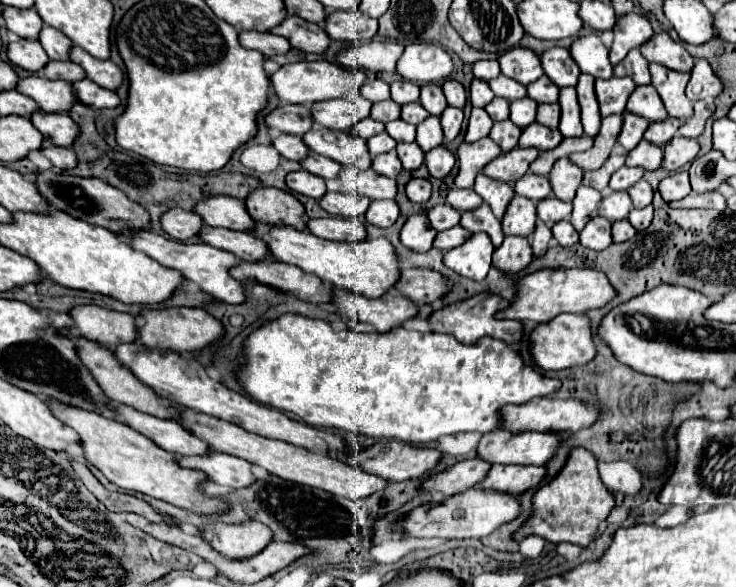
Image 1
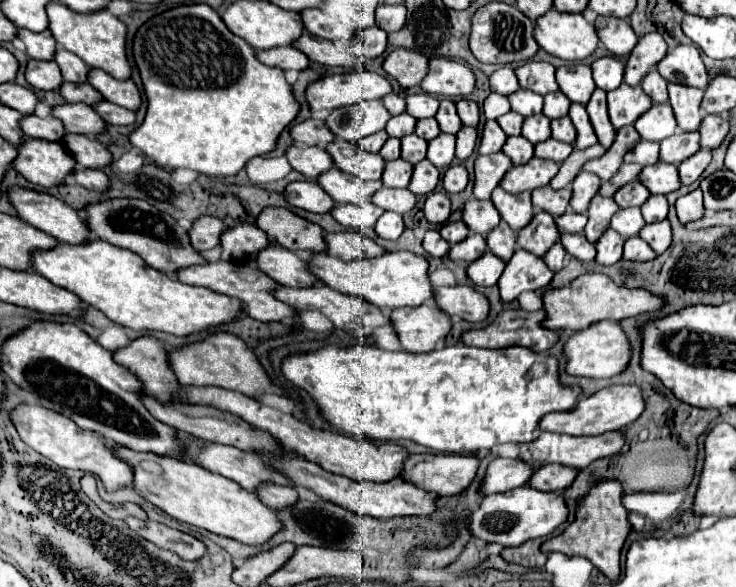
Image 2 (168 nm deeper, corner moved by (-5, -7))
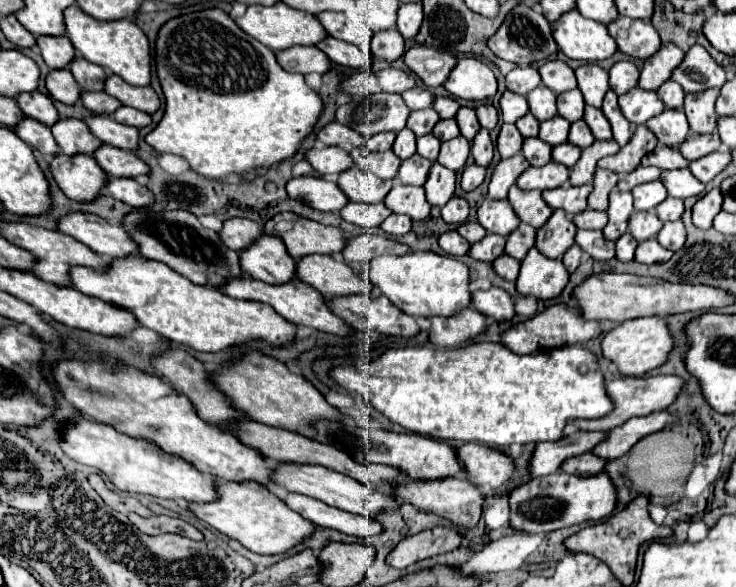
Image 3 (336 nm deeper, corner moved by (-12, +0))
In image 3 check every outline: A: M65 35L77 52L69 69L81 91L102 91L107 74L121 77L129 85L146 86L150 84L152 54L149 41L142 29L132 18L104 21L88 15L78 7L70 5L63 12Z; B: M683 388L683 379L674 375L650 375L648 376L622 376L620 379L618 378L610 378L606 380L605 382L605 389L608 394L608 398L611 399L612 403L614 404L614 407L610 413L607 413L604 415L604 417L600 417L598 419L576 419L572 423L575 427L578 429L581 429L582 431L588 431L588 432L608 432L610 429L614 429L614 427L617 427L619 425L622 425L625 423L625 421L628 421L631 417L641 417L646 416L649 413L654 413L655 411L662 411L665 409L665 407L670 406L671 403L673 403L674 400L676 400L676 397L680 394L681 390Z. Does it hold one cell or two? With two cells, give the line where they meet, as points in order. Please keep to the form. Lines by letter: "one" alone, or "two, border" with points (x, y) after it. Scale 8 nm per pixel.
A: two, border (76, 54), (80, 54), (93, 63), (98, 64), (107, 73)
B: one

